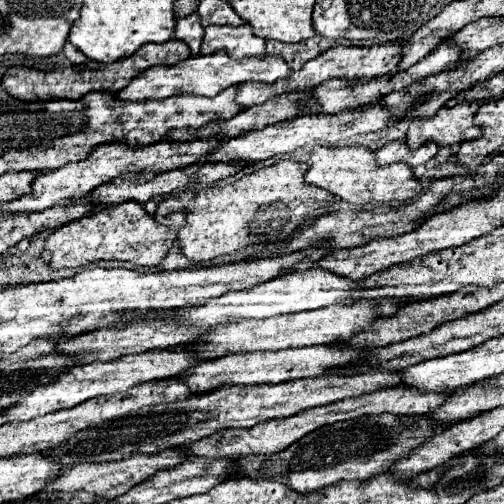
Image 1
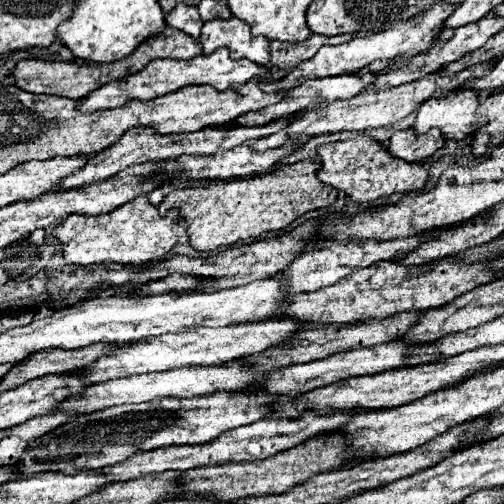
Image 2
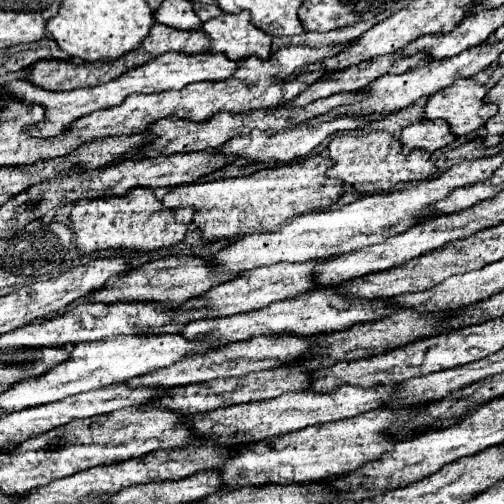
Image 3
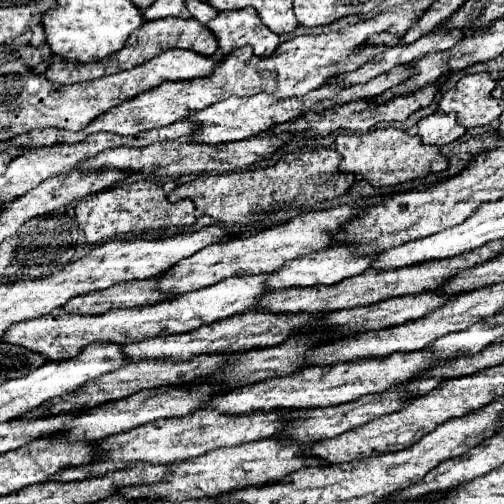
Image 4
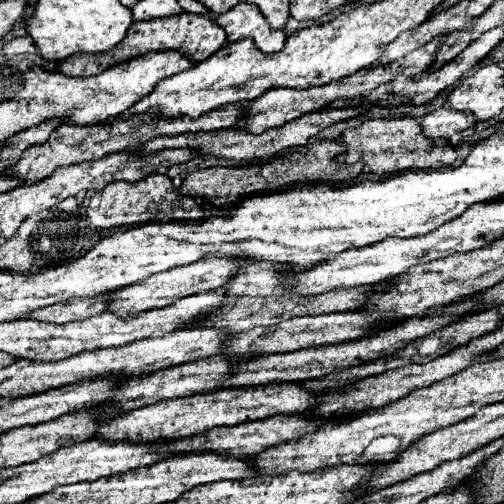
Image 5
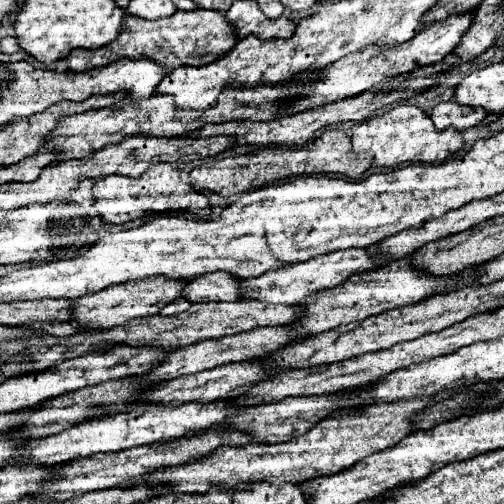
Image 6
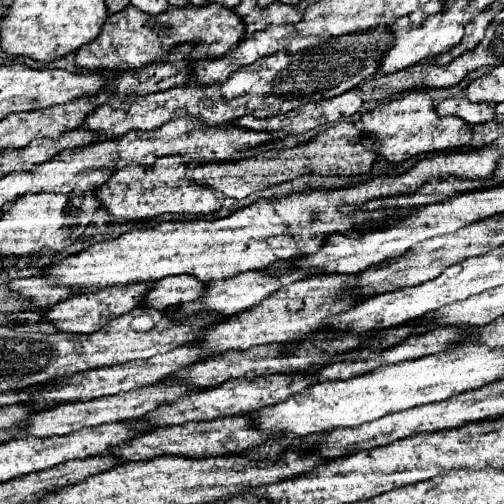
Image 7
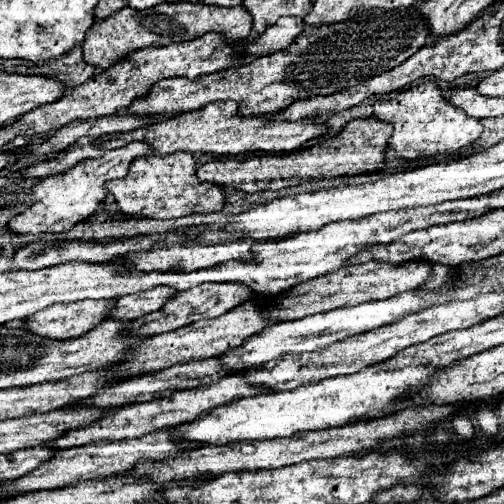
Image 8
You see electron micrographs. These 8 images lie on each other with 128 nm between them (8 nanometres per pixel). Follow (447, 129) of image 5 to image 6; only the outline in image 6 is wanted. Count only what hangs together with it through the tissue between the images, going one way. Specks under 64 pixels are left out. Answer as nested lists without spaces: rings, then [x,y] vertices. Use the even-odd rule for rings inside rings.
[[[442,102],[430,110],[430,118],[438,132],[448,126],[454,126],[456,130],[466,130],[478,126],[486,118],[486,112],[484,108],[464,108],[456,102]]]

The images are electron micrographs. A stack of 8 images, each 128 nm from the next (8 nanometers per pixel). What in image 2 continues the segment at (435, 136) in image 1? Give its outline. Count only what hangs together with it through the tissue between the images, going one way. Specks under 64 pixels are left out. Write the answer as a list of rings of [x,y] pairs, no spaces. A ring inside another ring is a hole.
[[[460,88],[448,92],[440,98],[426,100],[414,122],[414,130],[418,134],[428,132],[430,128],[438,128],[446,140],[464,140],[478,126],[478,96],[468,88]]]

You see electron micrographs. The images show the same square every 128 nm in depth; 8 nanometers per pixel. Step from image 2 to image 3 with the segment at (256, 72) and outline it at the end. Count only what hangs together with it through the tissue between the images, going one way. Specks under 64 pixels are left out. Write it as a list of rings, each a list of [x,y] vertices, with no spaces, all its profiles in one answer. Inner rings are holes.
[[[204,52],[200,56],[184,56],[184,54],[162,54],[158,58],[152,58],[150,62],[146,62],[140,68],[132,68],[128,72],[124,72],[122,76],[118,76],[116,80],[110,80],[106,84],[100,86],[90,86],[90,88],[78,88],[72,92],[46,92],[42,88],[32,86],[28,80],[12,80],[4,86],[8,86],[10,92],[16,92],[16,96],[20,96],[20,100],[28,100],[36,102],[36,104],[44,104],[46,108],[46,122],[36,126],[36,128],[28,128],[28,132],[32,132],[34,136],[54,136],[64,132],[64,128],[68,128],[68,124],[72,124],[72,120],[86,116],[90,112],[96,112],[100,108],[112,108],[112,106],[120,106],[122,100],[134,92],[142,92],[142,94],[154,94],[154,92],[164,92],[164,90],[178,90],[184,88],[186,84],[192,82],[218,82],[218,80],[226,80],[228,76],[232,76],[238,70],[238,64],[234,60],[228,60],[228,56],[220,54],[212,54],[212,52]]]

